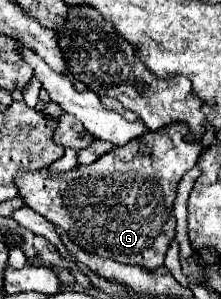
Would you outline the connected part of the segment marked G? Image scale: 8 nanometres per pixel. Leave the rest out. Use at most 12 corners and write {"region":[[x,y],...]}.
{"region":[[150,131],[92,165],[18,175],[82,249],[156,271],[200,141]]}

